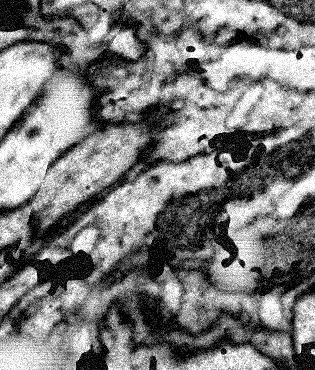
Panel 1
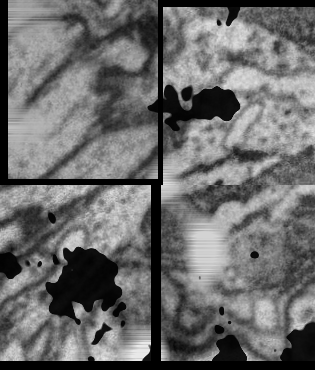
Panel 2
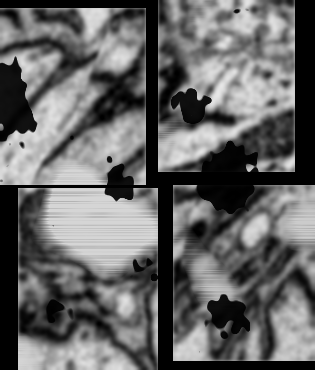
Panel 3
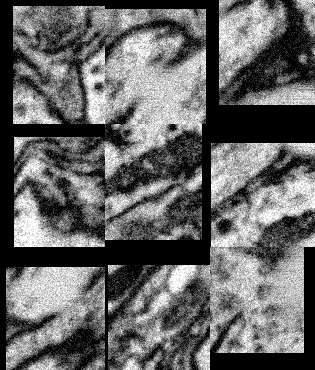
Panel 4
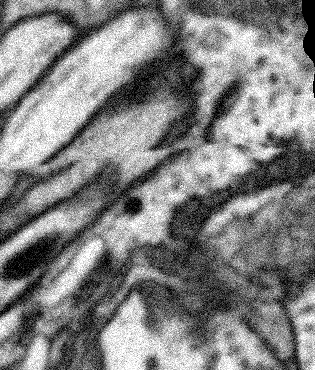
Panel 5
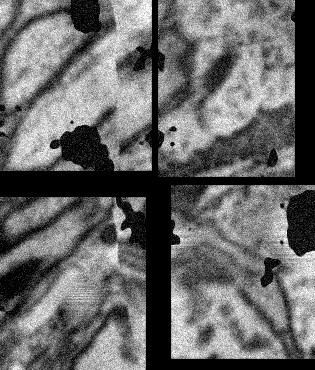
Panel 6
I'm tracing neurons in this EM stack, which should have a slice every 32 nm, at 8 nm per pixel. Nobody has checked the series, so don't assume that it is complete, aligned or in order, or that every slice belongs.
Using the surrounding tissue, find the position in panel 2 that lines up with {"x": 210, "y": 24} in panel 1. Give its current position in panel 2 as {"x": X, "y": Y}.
{"x": 209, "y": 44}

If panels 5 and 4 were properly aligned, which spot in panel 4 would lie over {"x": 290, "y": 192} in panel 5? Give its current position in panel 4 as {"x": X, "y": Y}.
{"x": 163, "y": 186}

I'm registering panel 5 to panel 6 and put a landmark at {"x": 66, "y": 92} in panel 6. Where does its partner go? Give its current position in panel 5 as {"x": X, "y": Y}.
{"x": 55, "y": 92}

